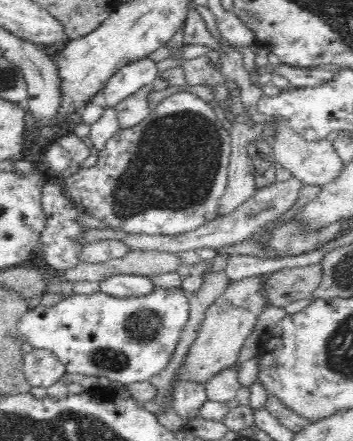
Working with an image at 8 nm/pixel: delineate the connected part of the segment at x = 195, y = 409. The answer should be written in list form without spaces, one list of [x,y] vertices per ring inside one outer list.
[[[173,379],[172,385],[173,401],[171,405],[182,419],[183,424],[187,425],[200,415],[203,403],[208,400],[206,384]]]

